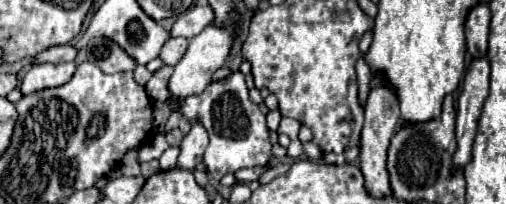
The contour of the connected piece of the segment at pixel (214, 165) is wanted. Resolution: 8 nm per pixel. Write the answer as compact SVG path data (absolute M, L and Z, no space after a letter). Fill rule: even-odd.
M240 71L230 77L210 83L200 95L192 95L184 101L180 111L188 117L188 121L202 119L204 127L210 133L210 145L204 153L204 163L216 181L220 181L226 173L236 173L244 167L266 165L272 157L270 131L266 127L266 117L248 97L248 89L244 83L244 75Z

